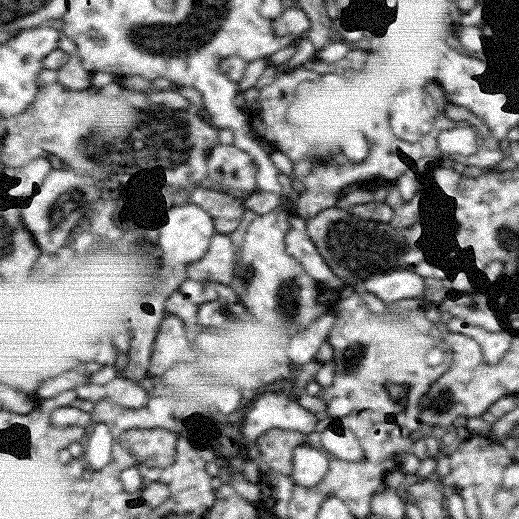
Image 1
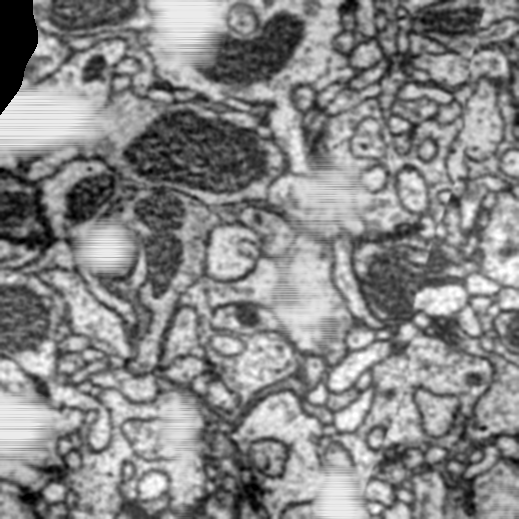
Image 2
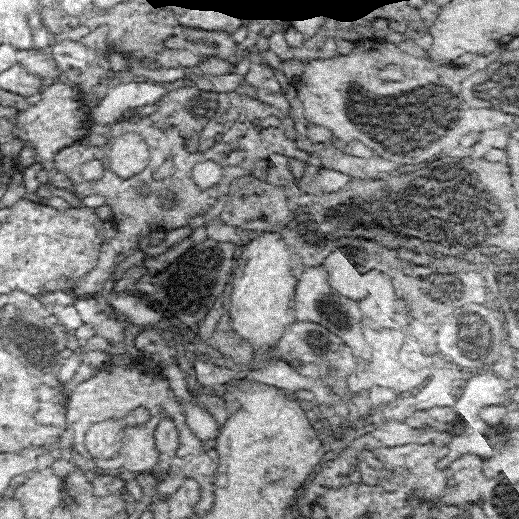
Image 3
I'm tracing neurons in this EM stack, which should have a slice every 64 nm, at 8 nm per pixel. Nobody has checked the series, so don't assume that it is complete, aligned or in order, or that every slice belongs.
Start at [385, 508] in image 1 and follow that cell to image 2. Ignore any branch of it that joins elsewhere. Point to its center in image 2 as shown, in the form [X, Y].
[379, 491]

